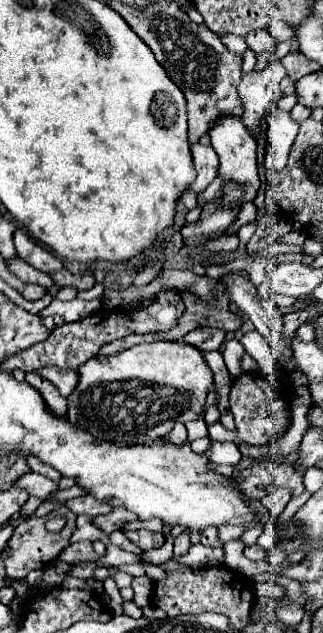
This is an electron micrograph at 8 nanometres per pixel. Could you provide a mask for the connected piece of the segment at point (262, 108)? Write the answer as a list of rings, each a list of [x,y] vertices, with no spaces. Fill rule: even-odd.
[[[272,59],[264,67],[264,71],[252,71],[244,75],[238,85],[238,93],[242,99],[242,123],[250,131],[254,139],[260,137],[260,121],[266,111],[274,103],[274,99],[282,97],[280,81],[286,77],[286,69],[280,61]]]

